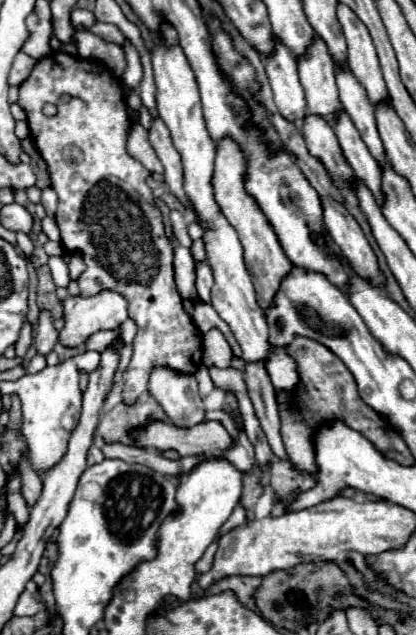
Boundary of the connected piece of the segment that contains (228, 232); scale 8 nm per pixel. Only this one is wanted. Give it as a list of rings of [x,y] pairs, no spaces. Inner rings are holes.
[[[161,25],[161,35],[165,37],[163,45],[157,45],[153,49],[153,71],[155,71],[155,85],[157,85],[157,111],[159,117],[165,121],[165,125],[171,131],[171,139],[175,149],[181,155],[183,163],[183,189],[185,195],[193,207],[193,213],[197,217],[197,223],[203,229],[203,241],[207,251],[207,263],[213,271],[213,287],[211,287],[211,307],[219,313],[219,317],[231,327],[231,333],[235,335],[245,361],[265,361],[267,373],[271,377],[271,383],[277,391],[295,391],[299,383],[299,373],[295,361],[285,353],[283,347],[275,349],[269,345],[269,327],[263,317],[263,311],[259,309],[255,301],[255,289],[251,283],[251,275],[245,269],[243,263],[243,247],[235,233],[235,229],[229,225],[229,221],[223,217],[215,195],[211,187],[213,177],[213,161],[215,161],[215,143],[211,141],[205,119],[201,113],[201,99],[195,83],[195,75],[177,45],[177,33],[171,25]]]

